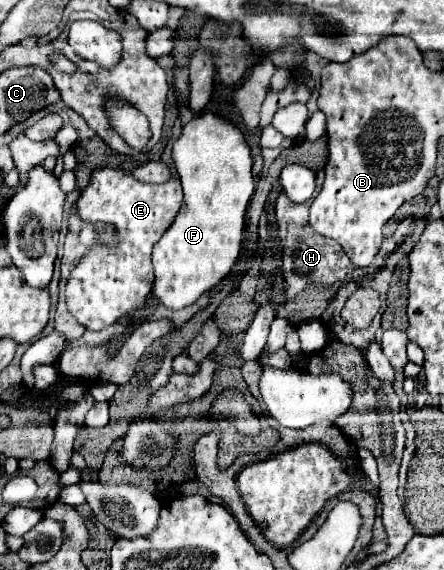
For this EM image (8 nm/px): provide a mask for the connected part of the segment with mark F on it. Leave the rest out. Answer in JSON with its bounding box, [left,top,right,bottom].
[152,114,254,310]

